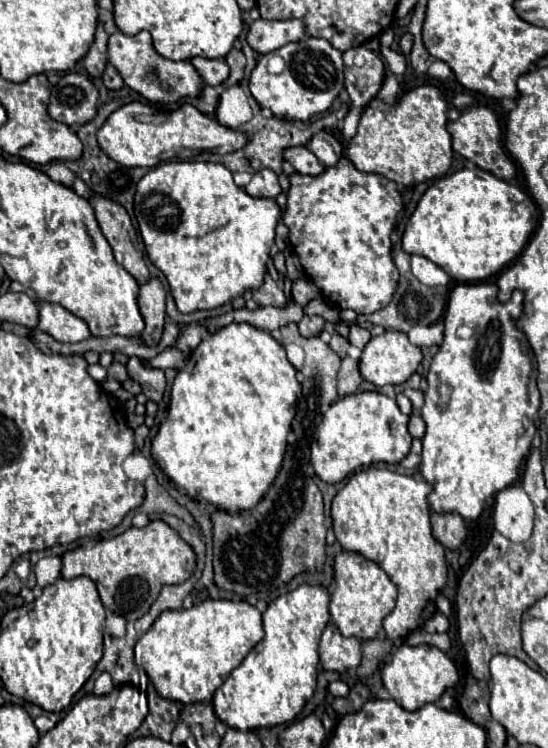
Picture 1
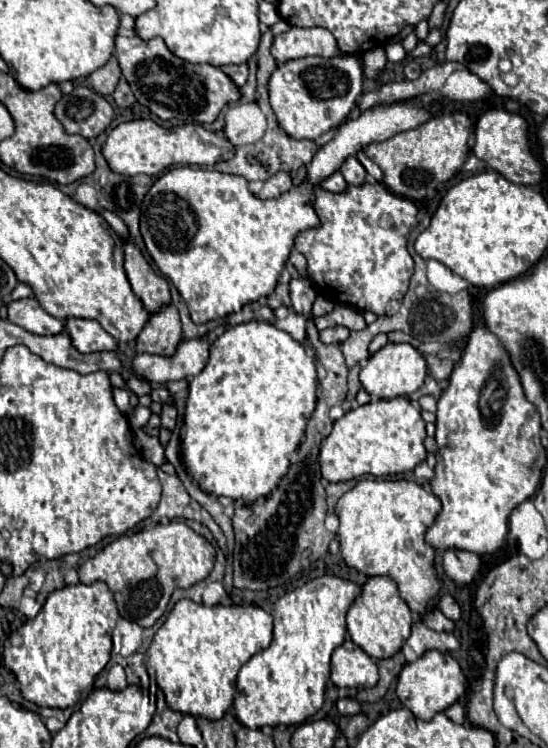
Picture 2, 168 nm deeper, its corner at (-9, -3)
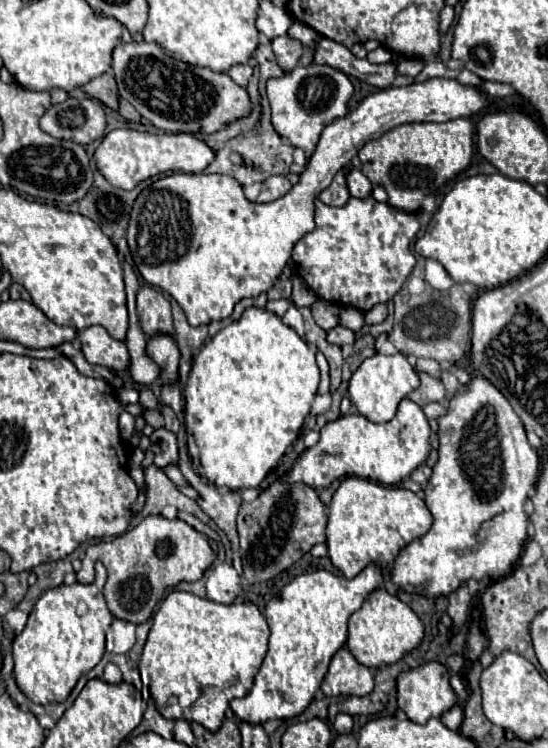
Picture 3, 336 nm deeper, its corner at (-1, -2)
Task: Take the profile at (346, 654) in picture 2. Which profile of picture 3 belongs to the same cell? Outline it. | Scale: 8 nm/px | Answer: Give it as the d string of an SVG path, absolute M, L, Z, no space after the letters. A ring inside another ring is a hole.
M343 646L333 656L321 690L325 696L367 696L373 690L373 674Z

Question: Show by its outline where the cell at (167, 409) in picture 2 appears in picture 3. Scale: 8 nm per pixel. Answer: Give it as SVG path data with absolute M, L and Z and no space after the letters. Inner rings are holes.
M159 428L149 438L151 438L151 452L155 454L155 466L159 468L177 466L179 448L177 448L175 434L165 428Z

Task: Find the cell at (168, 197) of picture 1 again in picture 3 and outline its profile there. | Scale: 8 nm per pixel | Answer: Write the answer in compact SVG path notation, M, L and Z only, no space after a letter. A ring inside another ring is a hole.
M431 78L409 86L379 90L367 96L349 116L339 118L337 122L329 124L323 130L317 150L309 158L299 184L293 186L293 190L283 198L267 204L249 202L243 194L241 184L231 176L175 172L171 176L159 178L147 190L143 190L133 204L127 230L127 244L133 254L133 262L147 284L171 294L177 300L191 326L209 324L213 320L225 320L233 314L233 306L239 300L259 296L261 292L267 292L273 286L275 278L283 272L287 260L291 258L293 246L305 234L313 232L315 198L331 184L337 170L351 162L351 158L361 150L361 146L365 146L365 142L379 138L393 126L409 122L449 122L455 118L469 118L485 110L489 104L491 98L479 86L465 86L457 80L447 78Z

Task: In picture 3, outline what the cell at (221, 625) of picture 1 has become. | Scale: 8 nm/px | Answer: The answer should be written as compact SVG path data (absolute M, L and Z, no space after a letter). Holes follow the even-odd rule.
M173 590L153 616L153 626L139 661L142 687L149 688L150 698L155 700L161 716L169 720L183 718L187 722L201 724L209 732L217 732L223 724L229 702L233 698L243 698L251 690L253 678L267 654L267 642L269 626L255 604L249 601L219 604L209 598L199 598L191 592Z

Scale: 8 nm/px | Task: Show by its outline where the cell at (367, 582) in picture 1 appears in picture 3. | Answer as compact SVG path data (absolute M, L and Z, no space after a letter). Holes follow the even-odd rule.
M375 590L363 602L363 606L349 618L349 638L347 646L355 660L367 668L381 668L399 662L405 654L415 650L423 640L423 622L417 614L401 602L397 596L391 596L387 590Z

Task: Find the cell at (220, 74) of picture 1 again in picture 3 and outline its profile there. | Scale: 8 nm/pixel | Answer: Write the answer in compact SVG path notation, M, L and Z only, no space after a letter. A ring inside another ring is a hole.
M237 64L237 66L233 66L229 72L227 72L239 86L247 86L249 84L249 80L251 80L251 76L253 76L253 68L249 66L249 64Z

